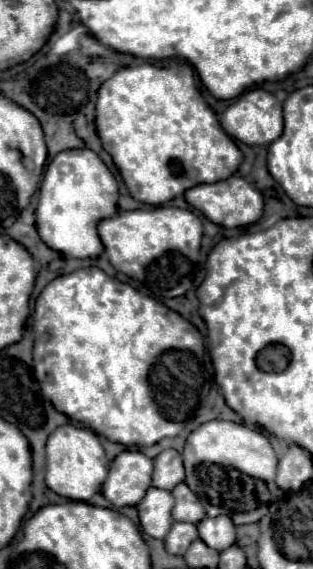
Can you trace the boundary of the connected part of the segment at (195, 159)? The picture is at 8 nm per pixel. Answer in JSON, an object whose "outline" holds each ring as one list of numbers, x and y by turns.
{"outline":[[171,61,169,65,145,63,119,69,99,87,95,123,103,149,113,157,129,193,141,203,163,205,173,197,183,195,193,185,231,177,243,161,243,153,221,129,215,113,195,87,193,69,179,61]]}

